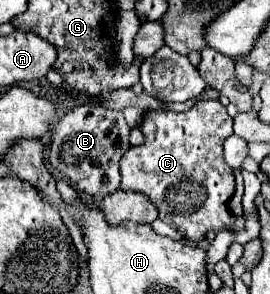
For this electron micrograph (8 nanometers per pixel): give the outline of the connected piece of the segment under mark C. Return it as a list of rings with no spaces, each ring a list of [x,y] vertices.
[[[217,99],[199,101],[185,113],[149,111],[145,113],[139,129],[143,131],[143,143],[139,147],[131,147],[121,159],[123,191],[137,191],[147,195],[149,201],[157,207],[159,219],[191,241],[201,241],[209,229],[244,229],[244,218],[231,215],[231,211],[227,209],[227,201],[235,193],[235,177],[233,169],[223,159],[223,141],[233,133],[233,119]]]

